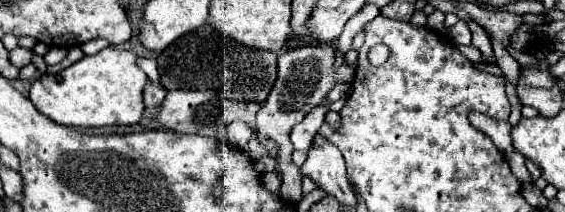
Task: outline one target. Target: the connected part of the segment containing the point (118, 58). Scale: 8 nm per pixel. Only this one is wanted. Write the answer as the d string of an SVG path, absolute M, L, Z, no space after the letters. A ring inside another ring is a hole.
M105 47L95 55L85 55L81 61L61 73L45 73L31 85L29 99L33 105L65 127L105 127L105 125L137 125L143 117L143 89L147 75L137 65L135 51Z

